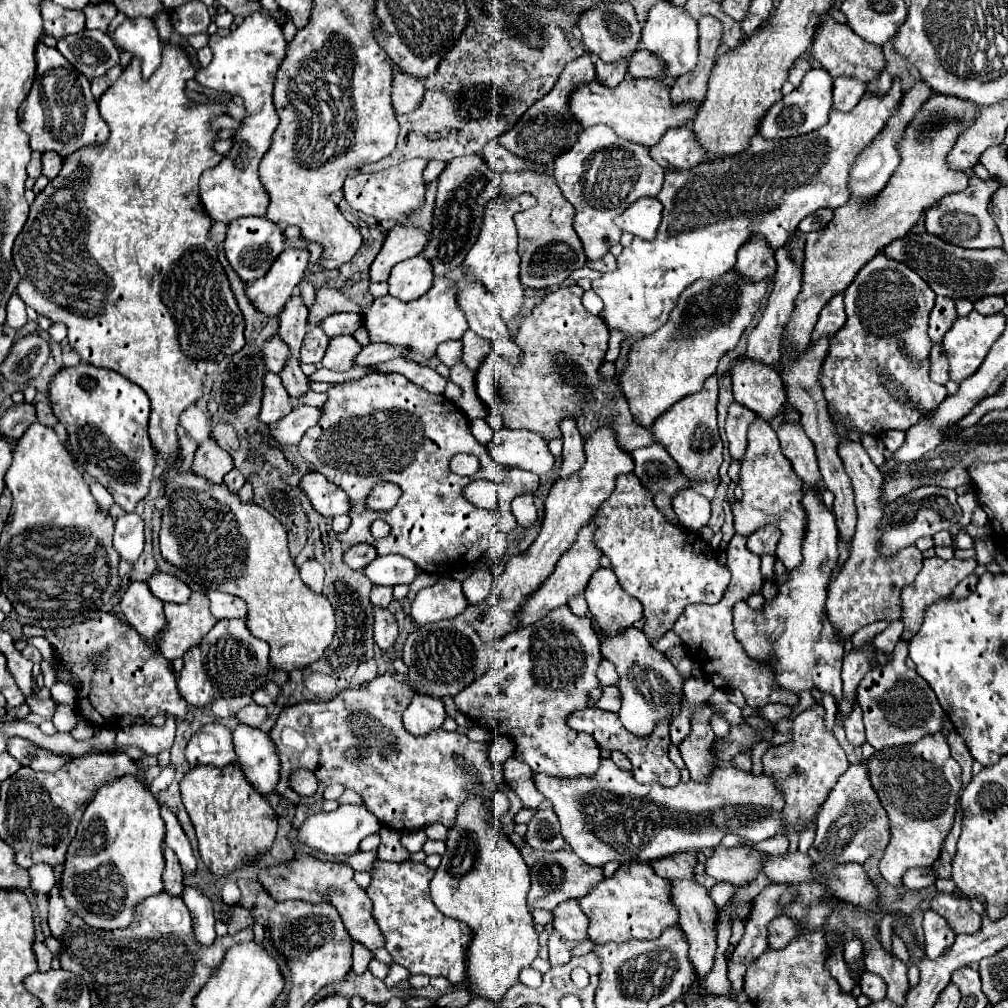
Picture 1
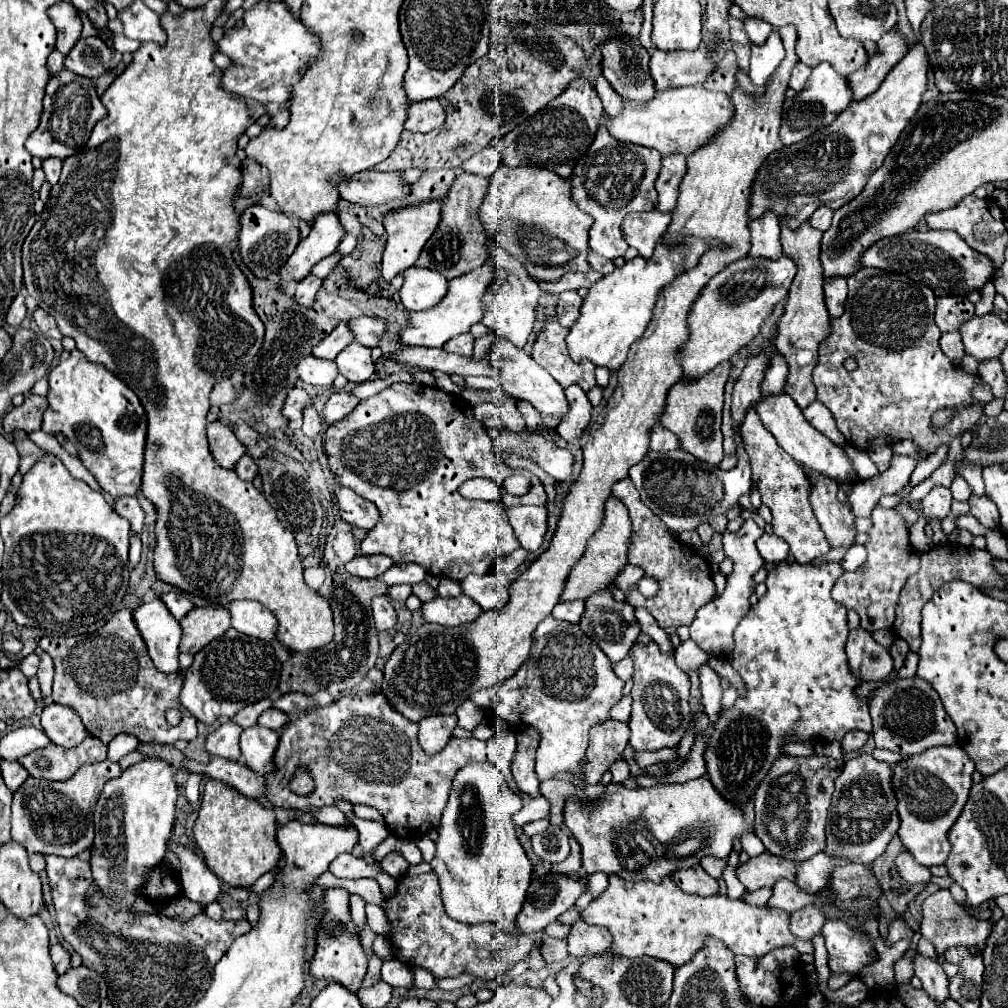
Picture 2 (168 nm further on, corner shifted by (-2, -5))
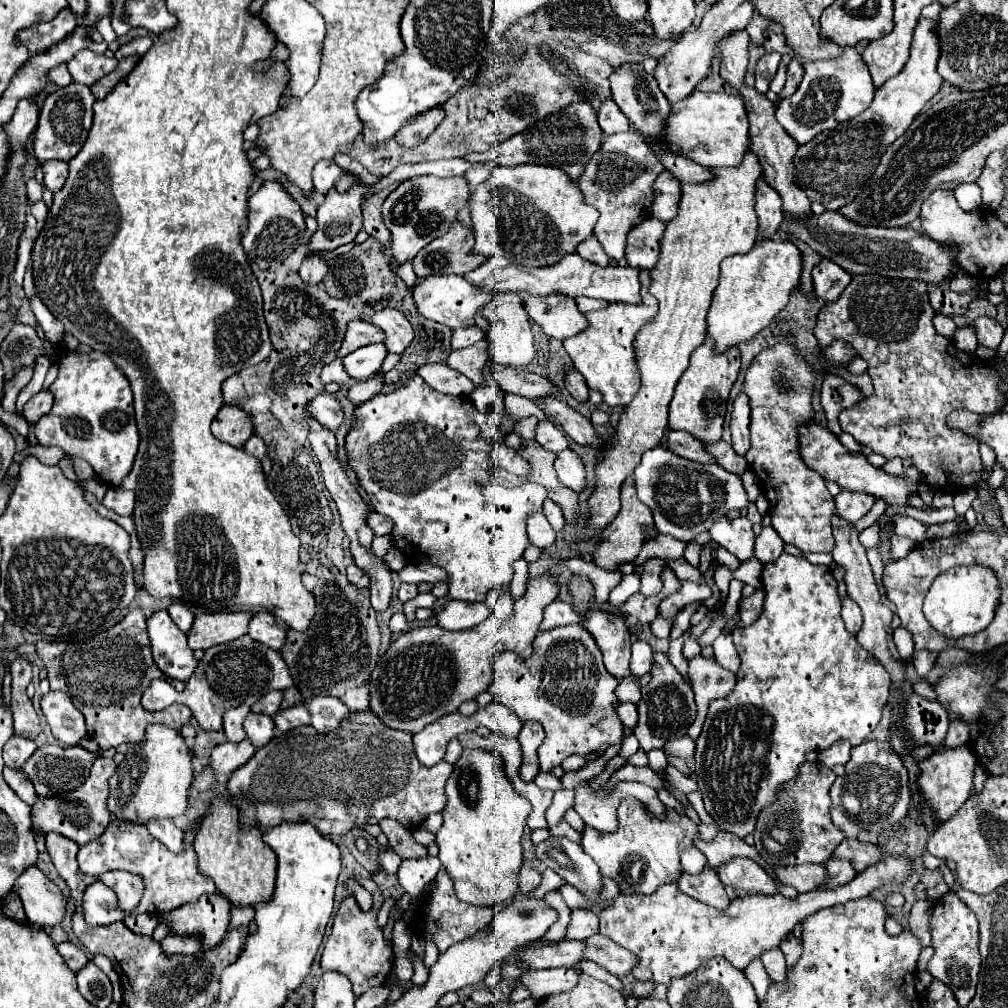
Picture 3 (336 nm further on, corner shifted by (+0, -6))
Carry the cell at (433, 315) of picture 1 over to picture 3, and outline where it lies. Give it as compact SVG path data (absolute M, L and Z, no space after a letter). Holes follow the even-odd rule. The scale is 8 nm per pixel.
M576 252L570 256L564 256L558 264L550 268L522 268L502 256L488 258L480 268L474 272L464 274L464 278L478 286L482 292L530 292L532 296L548 296L552 292L576 298L576 296L590 296L590 298L600 298L606 302L630 302L638 304L640 302L640 282L638 282L638 268L622 268L622 266L606 266L600 268L588 260L582 260Z

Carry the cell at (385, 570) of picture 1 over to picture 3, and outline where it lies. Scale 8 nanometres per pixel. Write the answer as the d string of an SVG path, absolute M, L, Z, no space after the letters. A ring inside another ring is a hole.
M408 564L398 572L398 576L402 582L414 582L414 584L420 584L420 582L434 584L440 580L446 582L446 572L442 572L442 568L434 564Z

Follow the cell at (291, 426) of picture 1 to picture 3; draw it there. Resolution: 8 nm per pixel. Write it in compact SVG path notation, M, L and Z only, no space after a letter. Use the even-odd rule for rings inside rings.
M374 376L374 378L366 380L366 382L354 382L354 384L348 388L346 398L348 398L354 406L360 406L360 404L364 404L366 400L370 400L372 396L380 394L382 384L384 384L384 380L382 380L380 376Z

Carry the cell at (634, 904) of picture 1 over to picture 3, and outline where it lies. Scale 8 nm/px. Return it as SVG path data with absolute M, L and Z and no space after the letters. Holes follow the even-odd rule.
M888 858L886 862L878 862L856 874L850 884L836 890L804 892L796 900L790 900L782 894L746 894L732 900L726 910L716 910L690 898L678 888L678 884L664 884L650 896L620 892L610 906L604 906L598 912L600 934L606 934L638 956L638 964L632 970L632 976L636 980L654 980L658 984L668 984L674 976L694 972L702 962L710 960L710 956L726 956L736 968L742 970L752 960L758 960L764 952L774 950L784 940L788 940L796 922L804 920L808 914L834 904L862 898L880 884L906 880L908 874L910 866L906 858Z

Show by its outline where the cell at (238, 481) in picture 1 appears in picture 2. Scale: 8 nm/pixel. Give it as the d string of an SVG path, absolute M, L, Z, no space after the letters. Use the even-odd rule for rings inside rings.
M244 453L244 455L240 457L240 461L236 463L236 473L238 473L238 477L244 479L244 481L252 481L252 479L256 477L258 467L256 467L254 459L252 459L248 453Z

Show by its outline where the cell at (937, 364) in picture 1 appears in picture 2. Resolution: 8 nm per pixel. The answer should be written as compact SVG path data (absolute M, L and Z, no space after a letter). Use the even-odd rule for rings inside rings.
M952 331L952 333L942 333L940 337L940 347L944 351L946 357L954 359L956 363L960 363L960 359L964 357L964 347L960 343L960 333Z

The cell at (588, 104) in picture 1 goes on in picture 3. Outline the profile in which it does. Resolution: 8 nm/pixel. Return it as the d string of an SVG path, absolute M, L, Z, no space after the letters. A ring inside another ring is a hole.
M692 92L684 100L672 104L660 142L666 152L686 156L702 166L740 164L750 146L748 118L742 98L726 92Z

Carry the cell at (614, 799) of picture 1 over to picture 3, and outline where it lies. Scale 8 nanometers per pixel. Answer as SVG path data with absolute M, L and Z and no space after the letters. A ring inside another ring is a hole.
M624 798L618 806L618 830L604 834L590 826L582 830L582 848L600 866L600 874L626 886L626 892L652 894L658 886L678 882L682 876L680 854L696 846L698 824L674 808L666 808L664 816L650 812L640 800Z

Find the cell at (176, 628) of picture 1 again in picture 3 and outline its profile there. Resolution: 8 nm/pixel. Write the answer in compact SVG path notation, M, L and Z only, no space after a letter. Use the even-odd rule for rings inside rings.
M218 612L200 614L194 618L192 630L188 632L188 646L192 650L206 650L216 644L236 640L246 634L252 612Z

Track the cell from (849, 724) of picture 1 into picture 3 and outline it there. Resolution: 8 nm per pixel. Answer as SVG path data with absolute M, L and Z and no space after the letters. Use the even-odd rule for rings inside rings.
M840 740L838 744L832 744L830 748L820 750L820 752L818 752L818 760L820 760L822 764L826 764L828 768L832 768L832 766L836 766L836 764L846 764L846 762L850 760L850 750L852 750L850 742Z

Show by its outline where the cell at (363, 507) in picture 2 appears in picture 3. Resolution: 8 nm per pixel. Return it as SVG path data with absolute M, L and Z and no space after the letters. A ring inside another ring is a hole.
M374 510L368 512L366 524L370 524L370 528L372 528L372 532L374 532L376 536L390 534L390 530L392 530L392 520L386 518L386 516L382 516L382 514L378 514L378 512L374 512Z

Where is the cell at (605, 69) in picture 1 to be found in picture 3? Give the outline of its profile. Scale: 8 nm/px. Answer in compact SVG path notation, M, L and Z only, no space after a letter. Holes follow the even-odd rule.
M604 100L600 110L598 110L598 122L604 134L616 134L616 132L626 132L630 128L630 122L626 116L622 116L622 110L614 104L614 100Z

